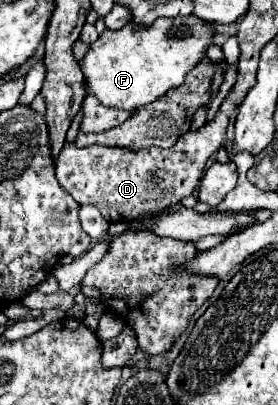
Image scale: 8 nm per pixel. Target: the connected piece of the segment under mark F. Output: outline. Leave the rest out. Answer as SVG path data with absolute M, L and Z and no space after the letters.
M196 16L158 18L146 28L128 22L116 32L106 30L90 46L80 68L86 76L88 90L94 92L104 106L134 110L158 100L168 90L178 88L194 64L206 56L208 44L214 42L212 38L214 28Z

